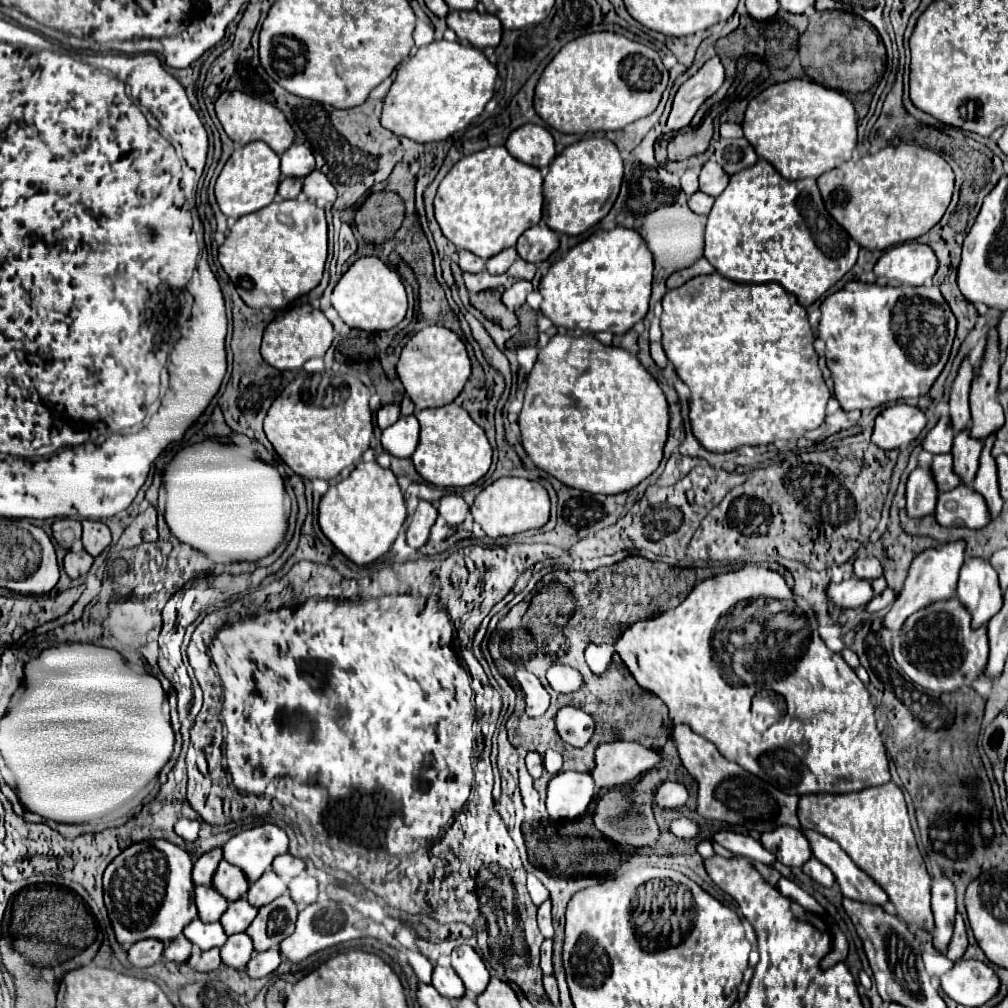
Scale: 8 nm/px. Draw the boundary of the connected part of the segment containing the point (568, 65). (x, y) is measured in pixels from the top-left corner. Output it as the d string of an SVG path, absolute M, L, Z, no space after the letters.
M610 31L588 33L570 41L548 63L536 85L534 109L560 133L614 131L656 111L666 83L668 71L660 55L646 45Z

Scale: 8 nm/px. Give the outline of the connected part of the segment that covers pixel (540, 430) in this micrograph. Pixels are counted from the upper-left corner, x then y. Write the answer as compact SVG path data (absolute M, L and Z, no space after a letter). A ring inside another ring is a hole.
M554 335L550 339L550 343L540 349L538 359L534 363L534 369L528 375L528 387L524 391L524 407L522 407L520 417L518 417L522 447L528 455L528 459L538 469L546 471L548 475L556 477L560 483L564 483L568 487L588 491L588 493L624 493L624 491L636 487L648 475L652 475L662 461L662 449L664 449L664 443L668 439L668 403L666 403L666 397L664 397L662 389L658 387L656 379L642 367L642 363L634 355L630 355L628 351L614 347L614 345L600 347L600 345L590 345L590 343L598 343L594 335L586 335L586 337Z

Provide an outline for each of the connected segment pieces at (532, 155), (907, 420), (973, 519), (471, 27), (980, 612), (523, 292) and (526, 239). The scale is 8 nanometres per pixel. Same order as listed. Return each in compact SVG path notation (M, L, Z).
M532 123L514 129L506 141L506 149L518 161L538 169L546 169L556 157L554 137L550 131Z
M892 405L878 413L872 443L880 449L900 449L912 443L926 425L926 417L918 407L912 405Z
M956 487L938 495L936 521L944 527L986 527L990 523L990 511L984 497L972 487Z
M450 11L446 21L460 41L466 41L476 49L498 47L500 43L502 25L490 13L482 15L478 11Z
M968 559L960 569L958 599L972 615L972 627L986 625L1002 609L1002 589L994 567L984 559Z
M518 281L514 283L510 289L504 291L502 295L502 301L508 309L516 309L516 307L522 307L526 303L526 295L532 291L532 283L530 281Z
M546 223L530 227L528 231L524 231L524 235L520 235L516 243L518 255L530 263L546 261L556 249L558 249L558 235Z

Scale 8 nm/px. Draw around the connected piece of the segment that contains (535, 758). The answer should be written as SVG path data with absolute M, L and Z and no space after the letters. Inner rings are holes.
M530 751L530 753L526 755L526 767L528 767L528 773L530 773L534 779L538 779L538 777L542 775L542 771L544 771L542 755L536 753L536 751Z

